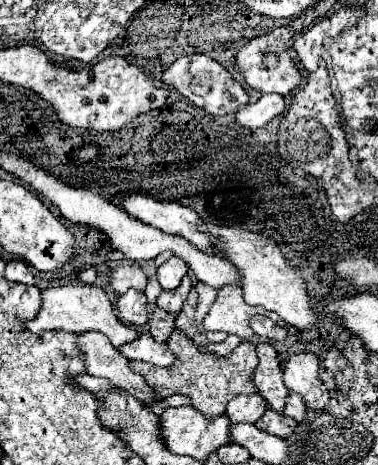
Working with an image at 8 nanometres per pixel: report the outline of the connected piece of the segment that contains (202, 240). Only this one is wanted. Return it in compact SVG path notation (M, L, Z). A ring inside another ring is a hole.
M144 194L126 196L120 206L134 218L150 224L162 232L172 232L184 236L198 250L208 254L218 254L218 236L210 236L210 232L202 232L198 226L202 224L200 216L192 212L188 206L178 202L158 202Z

